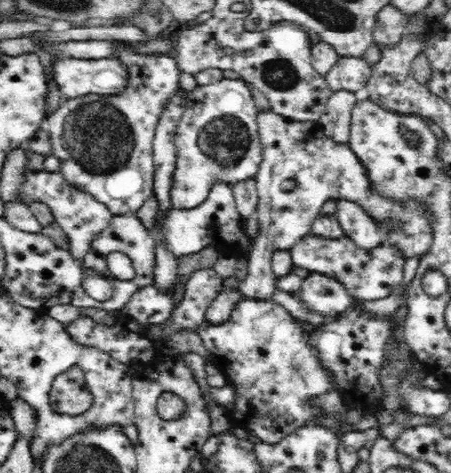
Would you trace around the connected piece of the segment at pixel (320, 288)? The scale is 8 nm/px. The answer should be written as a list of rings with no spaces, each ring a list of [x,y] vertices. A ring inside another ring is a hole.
[[[317,272],[309,273],[296,295],[307,309],[321,317],[335,317],[343,313],[353,301],[340,282]]]

